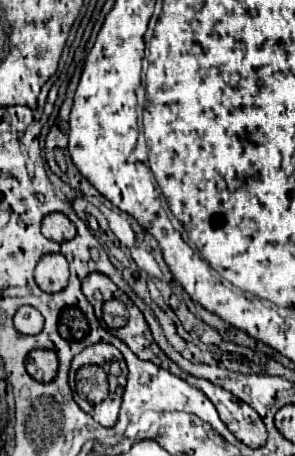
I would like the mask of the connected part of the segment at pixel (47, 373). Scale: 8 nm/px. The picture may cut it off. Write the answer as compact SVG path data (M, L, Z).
M31 350L25 360L27 372L39 382L51 382L57 374L57 354L53 350Z

